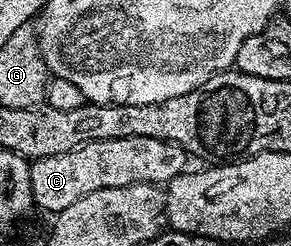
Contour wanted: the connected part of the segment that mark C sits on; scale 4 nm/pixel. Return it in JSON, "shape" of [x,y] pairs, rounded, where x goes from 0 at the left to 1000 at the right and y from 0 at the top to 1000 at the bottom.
{"shape":[[[364,561],[271,585],[227,626],[162,634],[103,667],[110,821],[127,850],[155,846],[168,870],[227,854],[241,821],[313,789],[323,772],[364,772],[378,756],[450,748],[574,752],[649,679],[653,638],[625,593],[557,561]]]}

